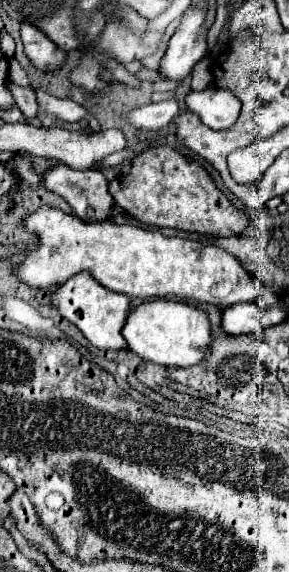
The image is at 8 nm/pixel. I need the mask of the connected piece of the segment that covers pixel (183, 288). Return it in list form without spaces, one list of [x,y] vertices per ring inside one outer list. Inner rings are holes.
[[[50,207],[32,213],[26,219],[26,227],[30,233],[40,237],[40,247],[28,253],[16,273],[20,281],[46,293],[52,291],[56,283],[62,283],[80,271],[92,271],[104,287],[130,297],[160,299],[166,295],[178,295],[212,303],[220,309],[232,303],[256,301],[262,291],[260,281],[252,277],[236,255],[198,239],[166,237],[156,229],[150,231],[136,225],[116,225],[112,221],[88,223],[76,215]]]

